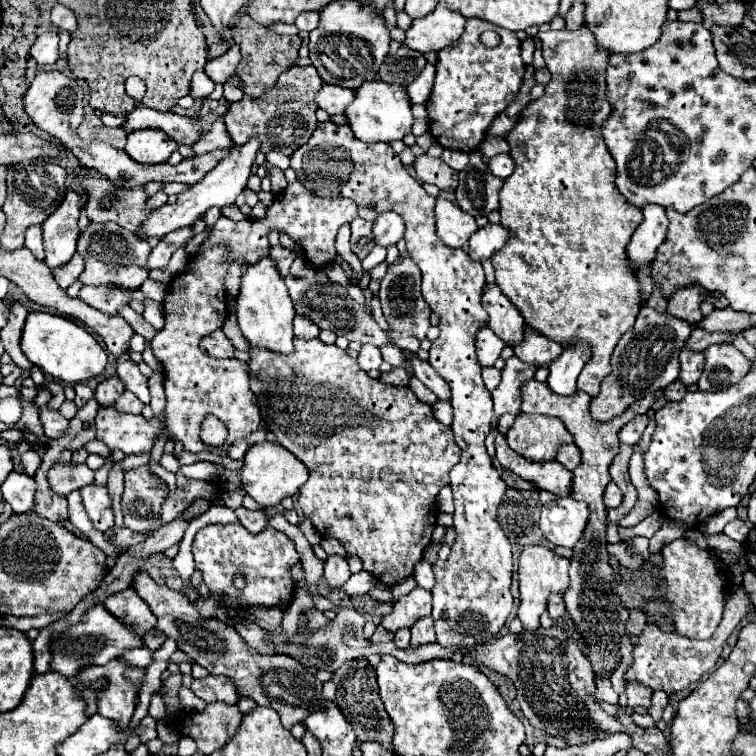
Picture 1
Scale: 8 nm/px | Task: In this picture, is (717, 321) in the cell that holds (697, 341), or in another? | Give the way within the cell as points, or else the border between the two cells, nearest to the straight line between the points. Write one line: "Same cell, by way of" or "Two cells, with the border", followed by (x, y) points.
Two cells, with the border (697, 326), (701, 329), (705, 329), (705, 331), (708, 332), (727, 332), (732, 334)

